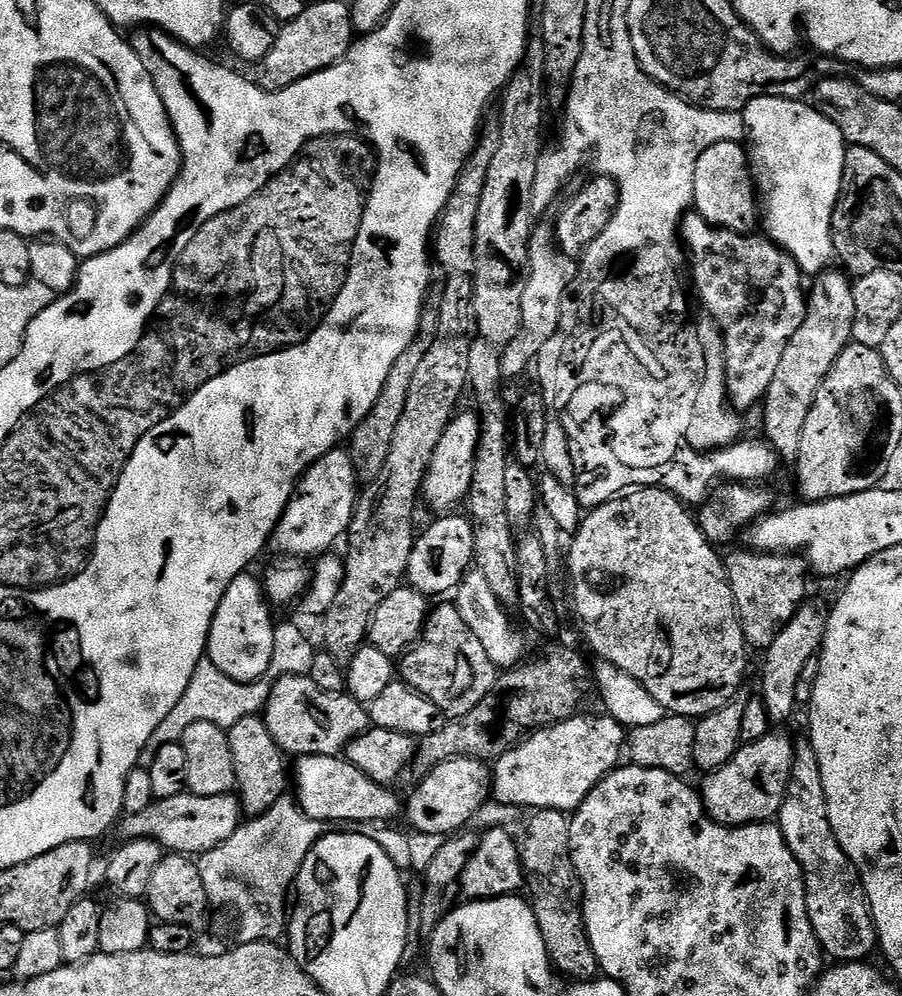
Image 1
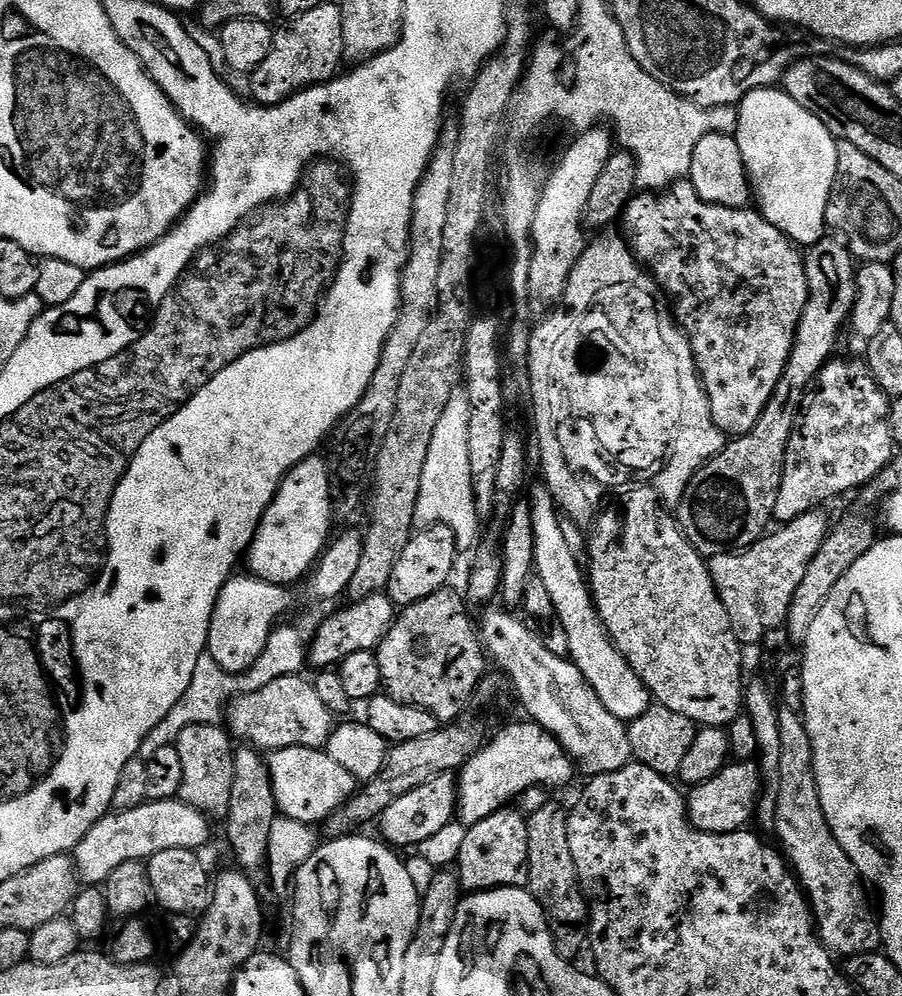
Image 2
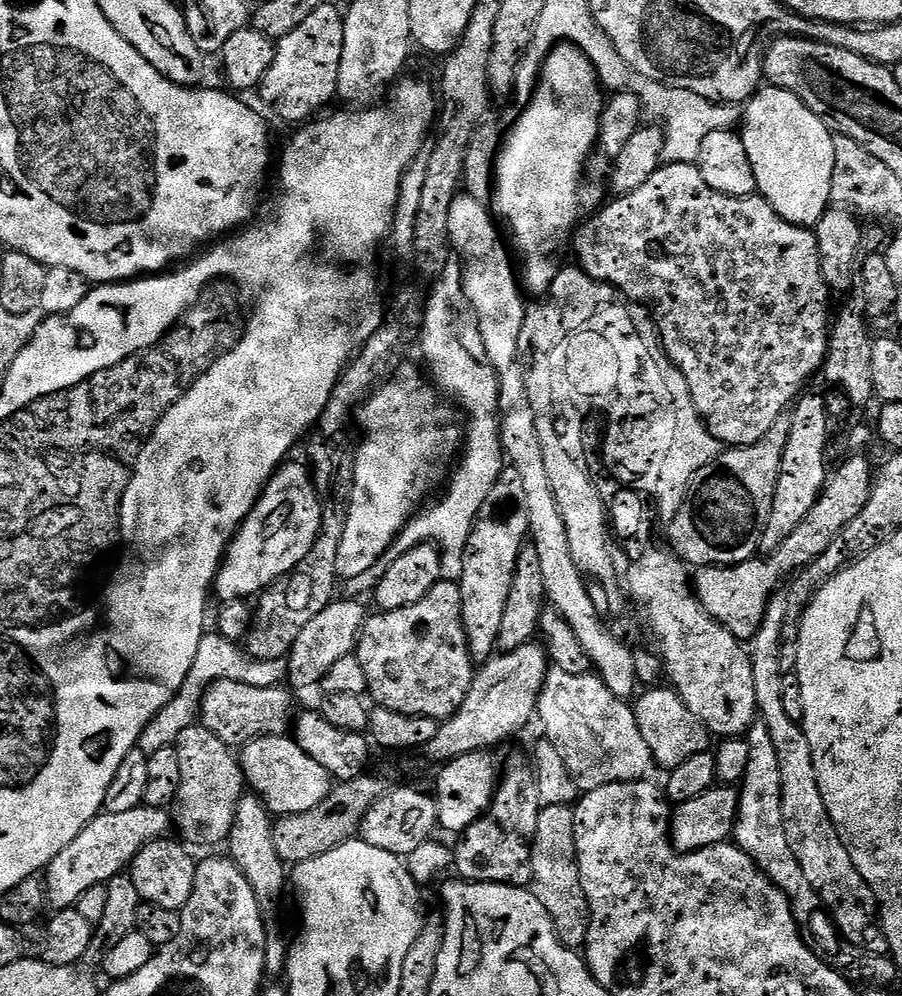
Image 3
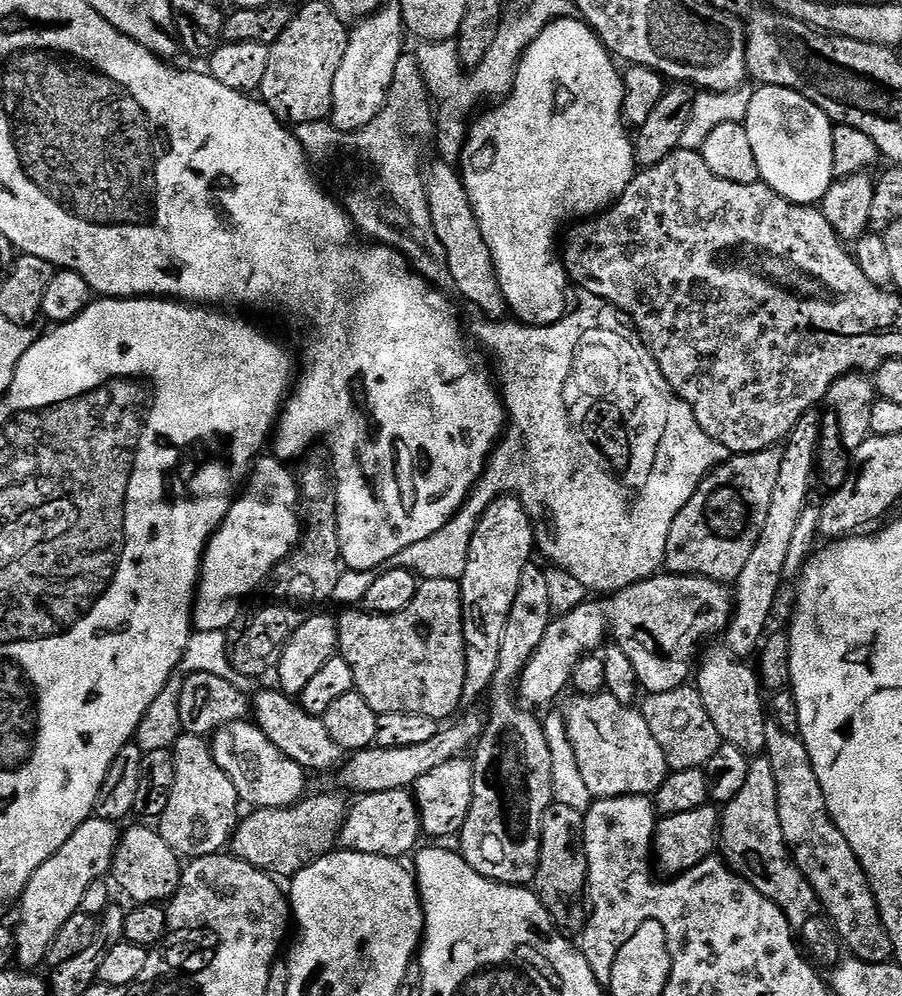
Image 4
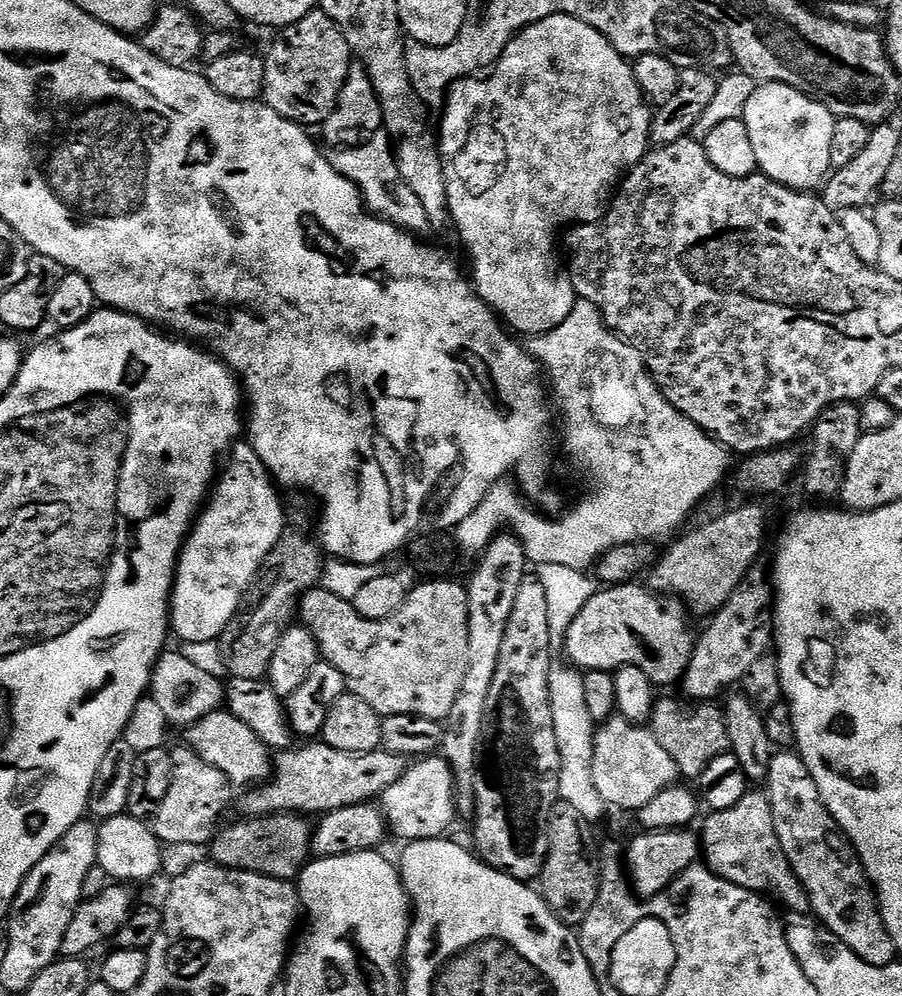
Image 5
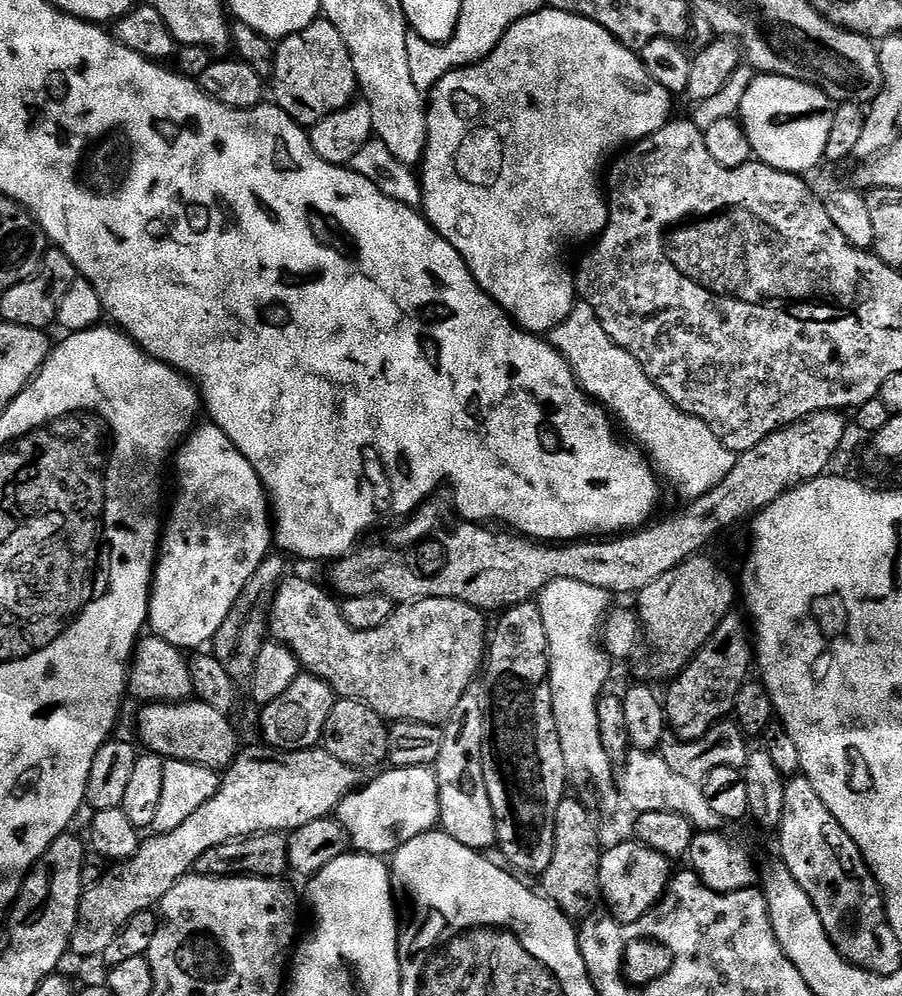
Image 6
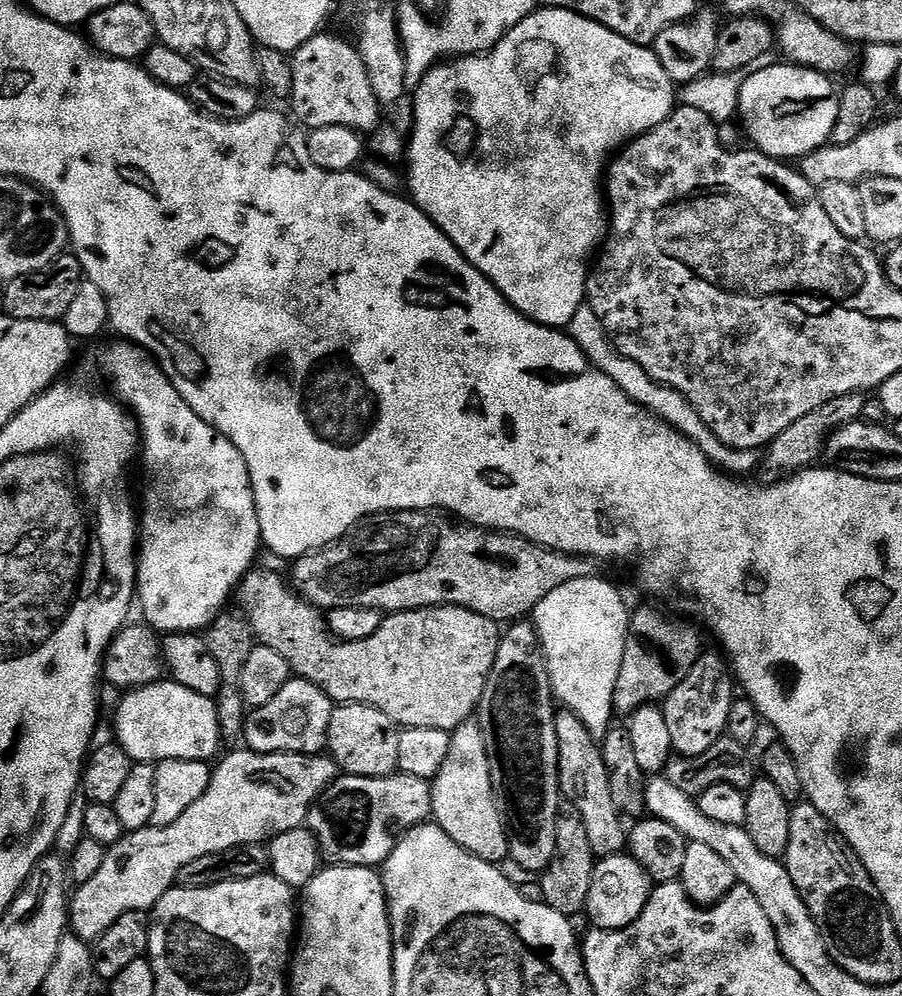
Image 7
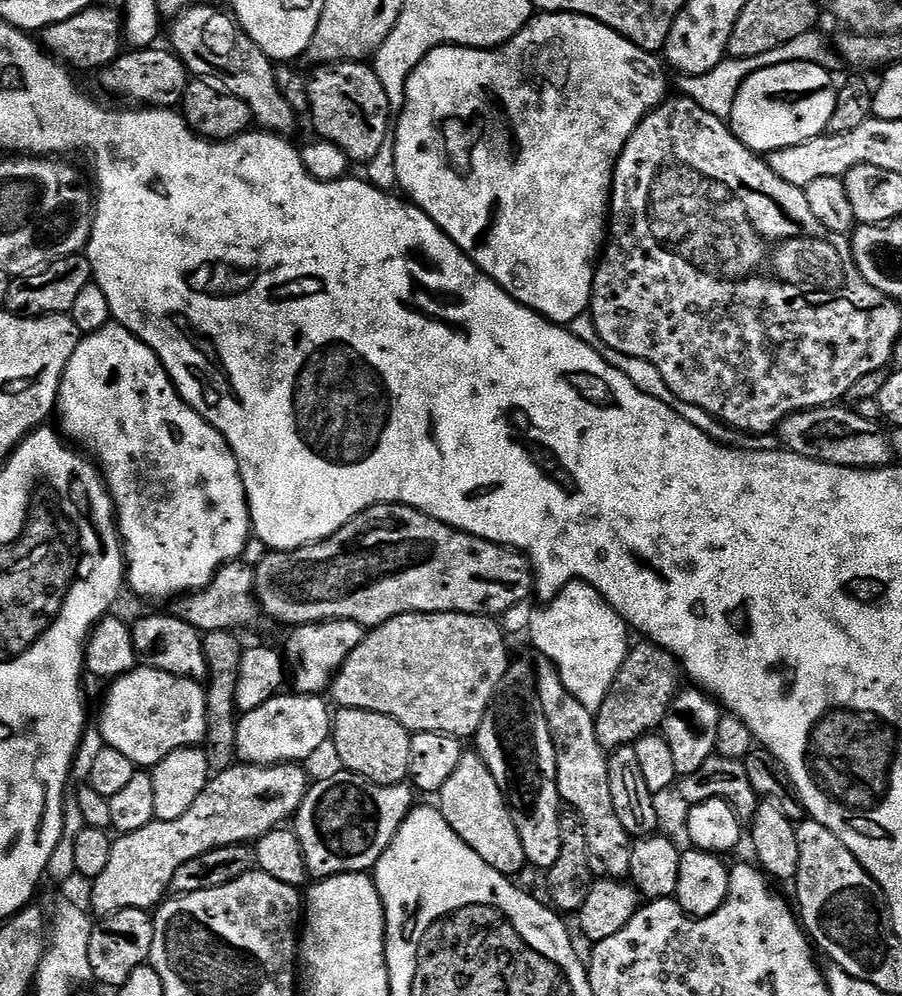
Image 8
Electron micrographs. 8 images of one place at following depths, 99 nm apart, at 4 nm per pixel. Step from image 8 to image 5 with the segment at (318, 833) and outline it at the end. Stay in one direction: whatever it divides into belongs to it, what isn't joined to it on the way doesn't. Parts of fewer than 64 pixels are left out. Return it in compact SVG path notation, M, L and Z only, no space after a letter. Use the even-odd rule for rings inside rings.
M433 754L417 759L379 797L379 807L384 813L387 827L403 842L414 840L439 840L458 820L456 810L456 783L452 778L452 768L445 762L443 755Z

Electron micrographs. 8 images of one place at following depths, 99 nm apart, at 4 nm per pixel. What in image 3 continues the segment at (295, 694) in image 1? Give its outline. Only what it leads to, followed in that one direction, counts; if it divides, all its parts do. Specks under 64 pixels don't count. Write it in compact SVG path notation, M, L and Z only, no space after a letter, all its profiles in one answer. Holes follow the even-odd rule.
M219 680L204 690L204 697L200 703L199 723L207 726L210 734L218 734L218 738L222 738L222 742L232 750L249 744L259 736L283 736L289 731L294 720L291 694L293 695L284 686L263 688L250 686L246 682ZM219 700L220 704L216 704ZM219 716L220 724L215 724Z

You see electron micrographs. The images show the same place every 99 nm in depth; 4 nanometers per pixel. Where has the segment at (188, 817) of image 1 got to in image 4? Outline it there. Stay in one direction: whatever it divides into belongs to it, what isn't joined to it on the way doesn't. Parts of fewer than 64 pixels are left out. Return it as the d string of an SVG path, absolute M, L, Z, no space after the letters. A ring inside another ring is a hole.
M90 818L62 842L60 849L38 870L32 872L28 884L24 887L18 901L20 917L14 923L16 933L16 959L15 963L24 970L36 970L48 959L50 942L58 934L58 930L80 911L82 894L86 894L90 882L103 880L109 875L112 866L112 856L116 853L118 841L117 825L110 820Z

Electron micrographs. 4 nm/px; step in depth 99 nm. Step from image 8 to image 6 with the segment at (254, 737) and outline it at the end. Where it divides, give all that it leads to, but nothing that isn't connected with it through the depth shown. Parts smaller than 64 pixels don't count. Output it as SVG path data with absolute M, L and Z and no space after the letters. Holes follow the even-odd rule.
M302 674L274 702L263 705L260 716L260 728L264 731L263 743L270 748L295 750L298 748L314 748L323 741L326 718L330 718L330 710L337 702L337 695L325 680L316 676Z

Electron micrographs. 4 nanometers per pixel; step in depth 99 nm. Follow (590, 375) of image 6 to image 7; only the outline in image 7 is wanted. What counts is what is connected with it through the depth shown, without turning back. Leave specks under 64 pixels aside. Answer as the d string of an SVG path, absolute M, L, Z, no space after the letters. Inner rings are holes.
M587 306L580 308L578 314L574 314L574 318L568 323L566 332L567 335L571 336L573 342L587 354L593 365L612 378L633 402L641 404L643 408L665 420L671 428L675 428L676 431L694 441L702 450L705 458L712 461L717 469L728 474L740 474L736 472L752 472L759 460L761 463L762 456L759 451L751 452L750 450L738 450L726 446L710 431L706 422L702 422L702 418L698 418L694 406L690 406L690 402L684 395L675 392L673 388L664 387L659 380L650 378L650 374L646 374L646 370L642 370L642 366L638 366L638 362L621 356L612 347L608 337L604 335L602 322L598 322L598 314L594 314L592 308Z

